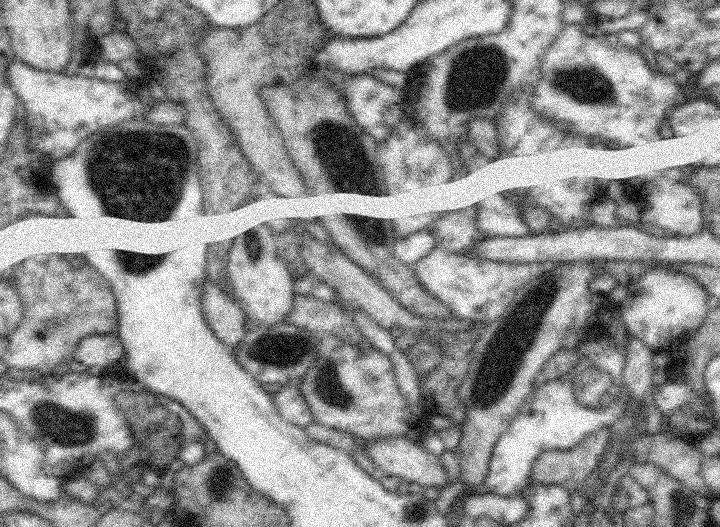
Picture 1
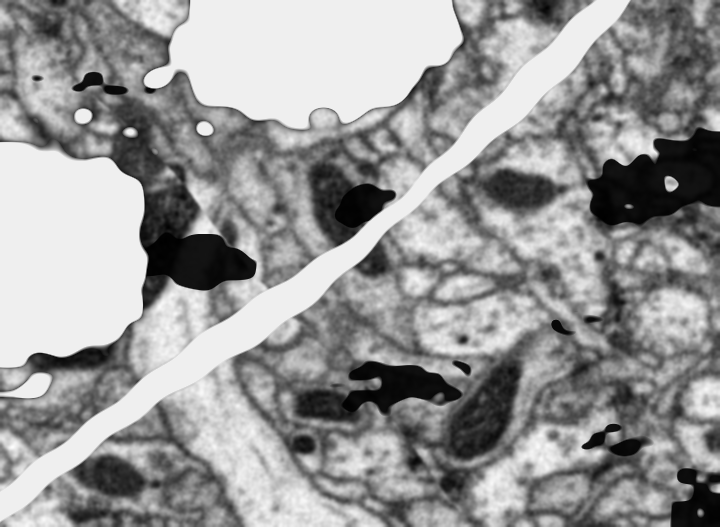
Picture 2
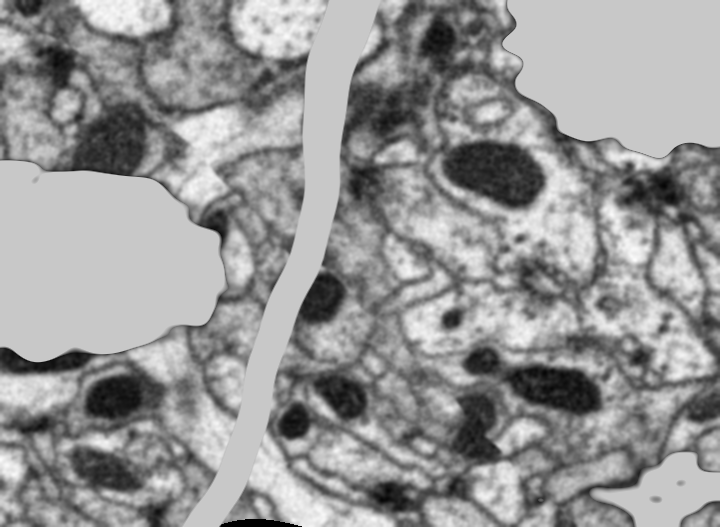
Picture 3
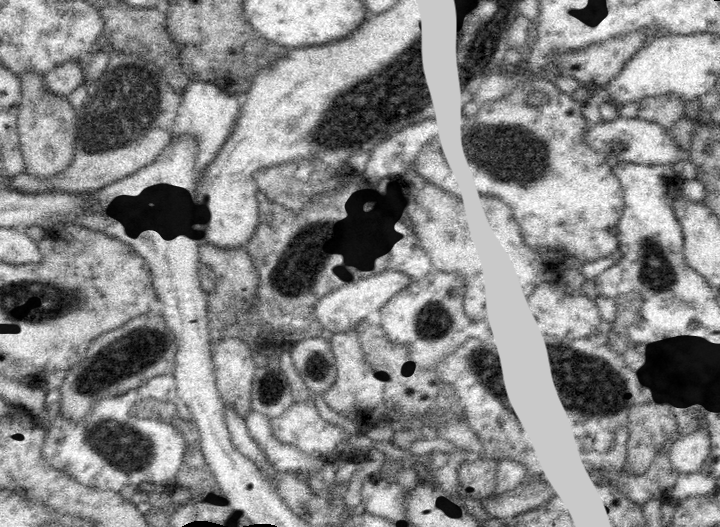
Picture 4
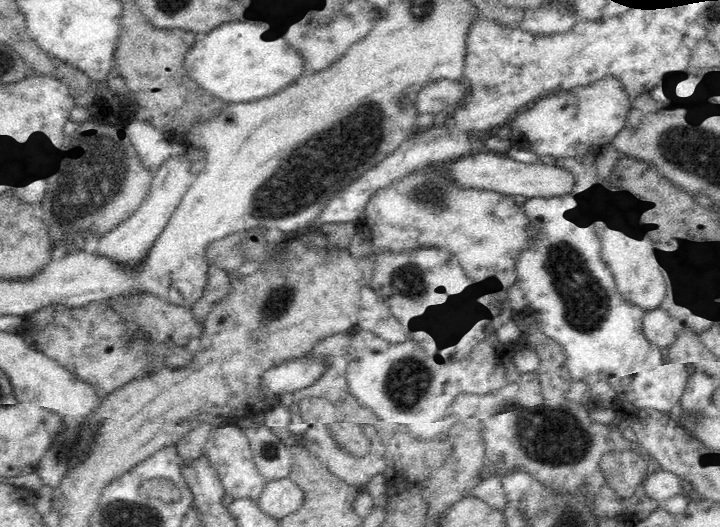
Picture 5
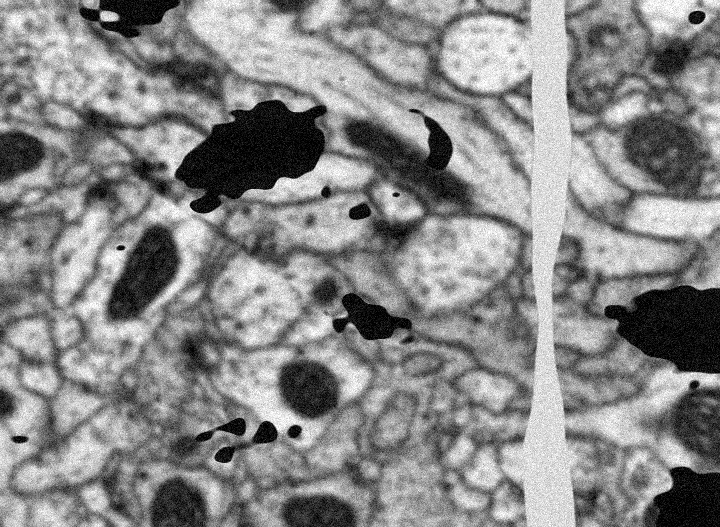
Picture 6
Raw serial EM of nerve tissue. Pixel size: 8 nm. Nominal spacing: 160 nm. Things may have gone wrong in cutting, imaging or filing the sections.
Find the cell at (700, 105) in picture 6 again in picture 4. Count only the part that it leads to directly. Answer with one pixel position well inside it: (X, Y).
(31, 32)

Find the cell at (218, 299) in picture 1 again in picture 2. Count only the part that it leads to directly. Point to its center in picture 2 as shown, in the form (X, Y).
(261, 386)

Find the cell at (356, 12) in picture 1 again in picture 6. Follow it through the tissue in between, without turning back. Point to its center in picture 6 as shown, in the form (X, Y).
(482, 54)

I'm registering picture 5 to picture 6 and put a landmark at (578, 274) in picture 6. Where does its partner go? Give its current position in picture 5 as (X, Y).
(181, 285)

